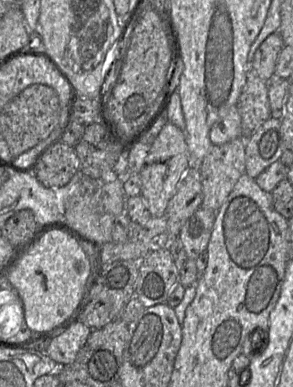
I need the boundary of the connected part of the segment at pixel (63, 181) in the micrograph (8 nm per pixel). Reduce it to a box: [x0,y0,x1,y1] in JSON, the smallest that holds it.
[32,140,79,188]

